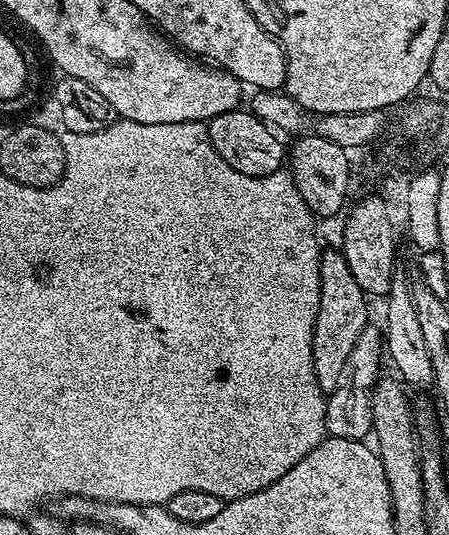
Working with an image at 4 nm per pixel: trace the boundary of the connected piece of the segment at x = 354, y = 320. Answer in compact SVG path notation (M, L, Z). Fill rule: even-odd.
M324 249L319 256L319 283L321 284L321 304L315 321L313 332L313 376L317 376L317 384L324 392L337 388L337 380L341 380L341 372L345 368L345 359L353 352L353 344L357 344L357 336L369 325L367 318L368 295L364 294L361 284L353 280L353 272L349 272L349 264L345 260L342 249Z

